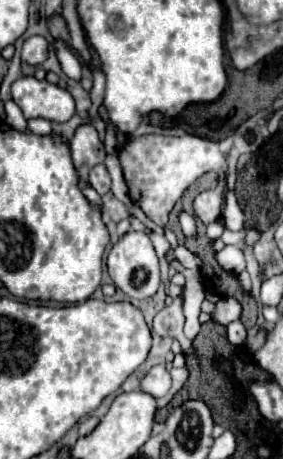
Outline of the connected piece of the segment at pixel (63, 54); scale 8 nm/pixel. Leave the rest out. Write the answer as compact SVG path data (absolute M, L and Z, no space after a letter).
M56 43L56 51L58 51L56 57L58 57L58 61L60 61L64 73L66 73L70 79L80 81L80 79L82 79L82 69L80 69L78 59L70 53L70 49L68 49L64 43Z

